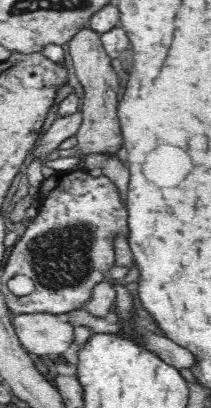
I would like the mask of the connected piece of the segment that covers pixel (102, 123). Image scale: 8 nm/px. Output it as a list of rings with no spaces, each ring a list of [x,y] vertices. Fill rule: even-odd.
[[[86,24],[83,30],[79,30],[77,34],[68,42],[69,54],[73,61],[73,68],[76,76],[83,86],[85,96],[83,96],[83,104],[81,104],[82,123],[76,132],[79,147],[79,157],[81,164],[75,169],[87,170],[85,168],[85,158],[91,153],[111,153],[116,152],[123,145],[123,137],[118,119],[118,102],[119,94],[117,90],[119,86],[119,78],[117,77],[118,66],[111,65],[111,57],[105,51],[103,43],[101,43],[101,33],[89,28]]]

